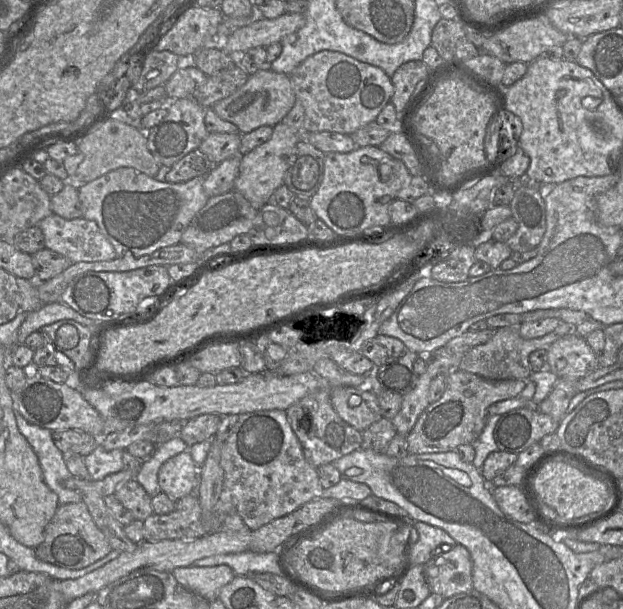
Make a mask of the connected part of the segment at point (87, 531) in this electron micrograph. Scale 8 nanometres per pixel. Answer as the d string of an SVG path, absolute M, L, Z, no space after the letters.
M82 501L59 505L45 529L44 540L34 548L39 560L71 570L87 567L108 555L111 550L106 537L97 527L86 504Z

